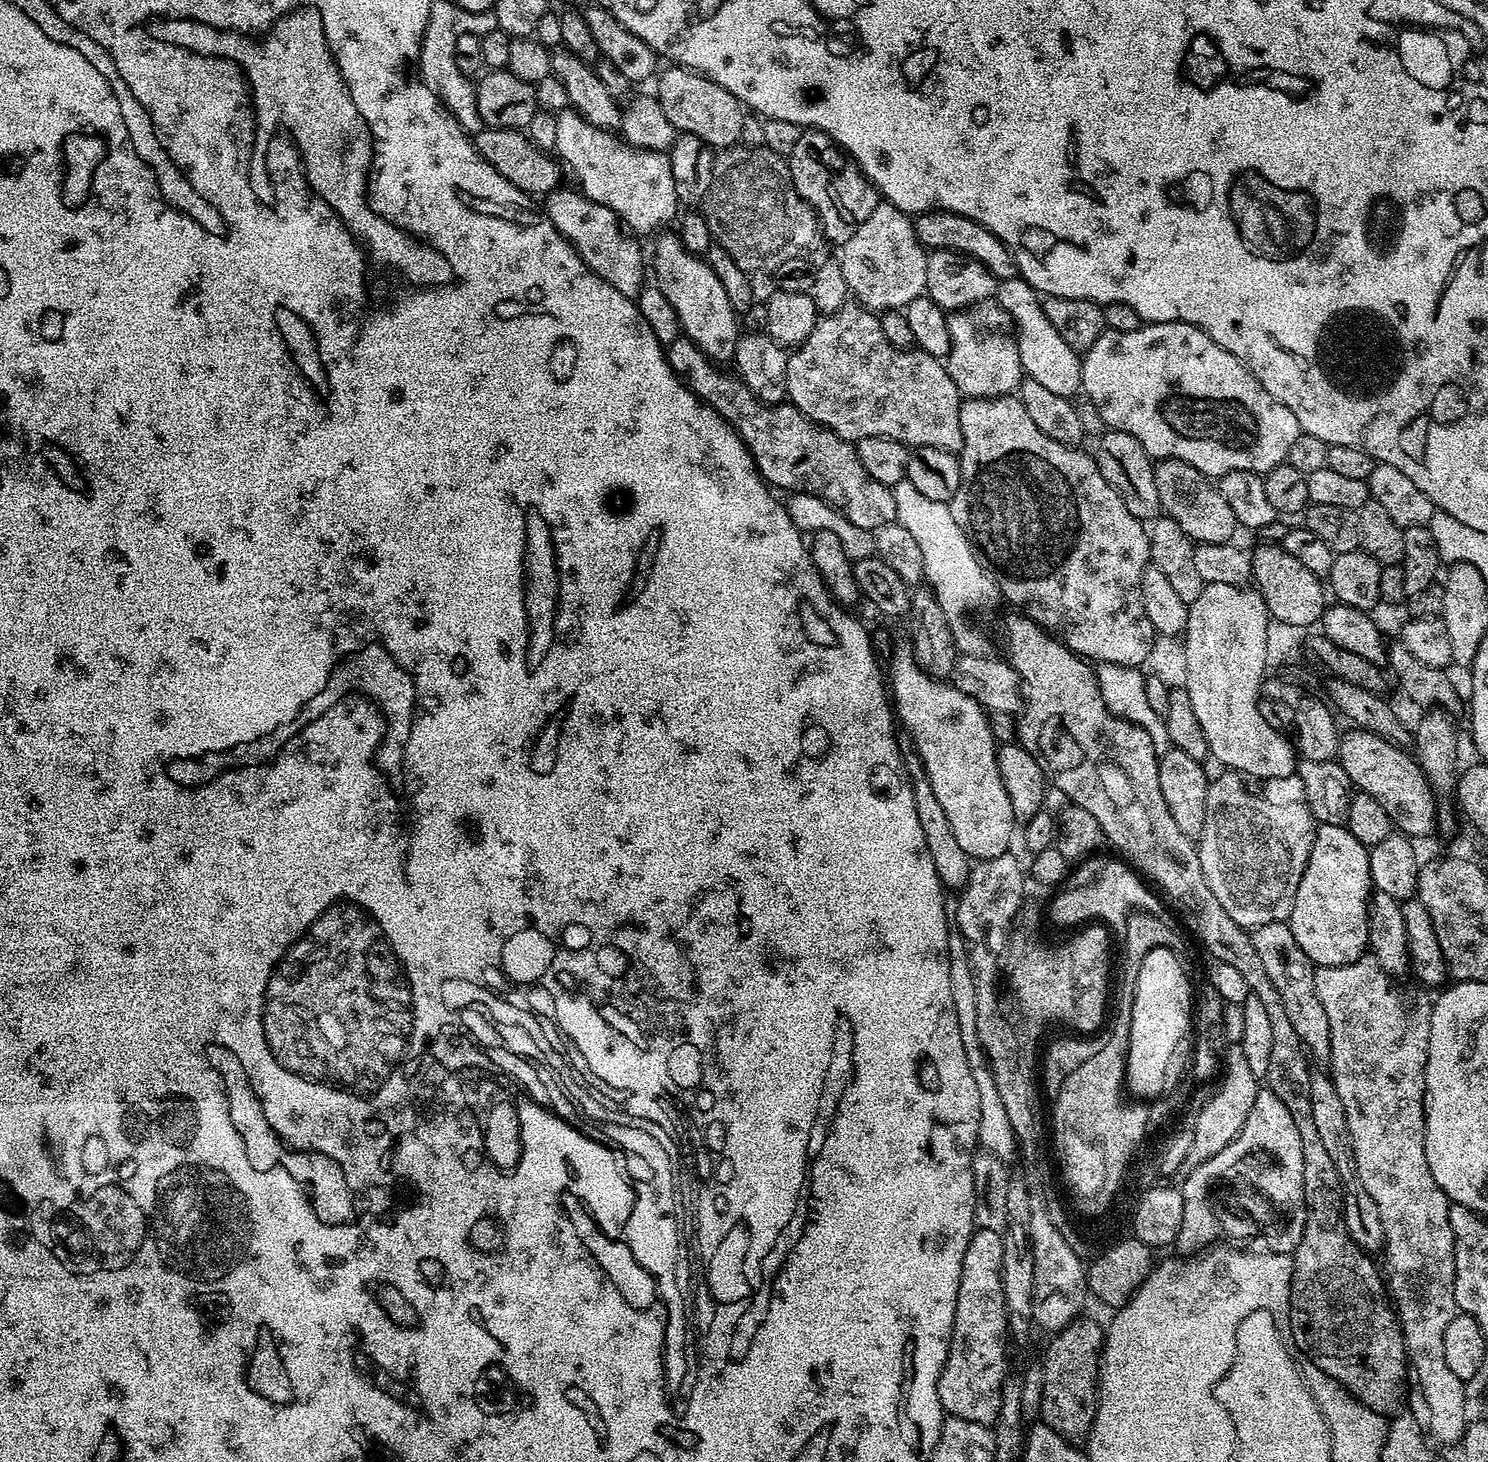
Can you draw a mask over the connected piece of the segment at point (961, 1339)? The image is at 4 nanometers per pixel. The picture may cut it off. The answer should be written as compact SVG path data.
M977 1227L972 1233L970 1246L966 1246L966 1258L962 1258L952 1337L938 1378L940 1407L948 1416L989 1426L995 1425L1000 1417L1002 1386L1010 1376L1008 1311L1002 1294L1003 1241L1003 1235L994 1230Z

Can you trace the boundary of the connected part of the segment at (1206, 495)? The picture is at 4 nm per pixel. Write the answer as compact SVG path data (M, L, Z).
M1157 460L1152 469L1163 515L1174 518L1192 541L1199 545L1229 543L1233 539L1232 535L1238 532L1234 510L1226 506L1226 498L1209 477L1181 460Z

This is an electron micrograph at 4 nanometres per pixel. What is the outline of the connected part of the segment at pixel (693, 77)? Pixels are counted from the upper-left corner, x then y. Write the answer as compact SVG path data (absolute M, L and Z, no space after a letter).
M668 66L655 81L654 95L659 100L666 118L676 127L677 133L689 132L713 150L731 148L741 143L744 136L745 109L740 100L718 82L701 76L691 68Z

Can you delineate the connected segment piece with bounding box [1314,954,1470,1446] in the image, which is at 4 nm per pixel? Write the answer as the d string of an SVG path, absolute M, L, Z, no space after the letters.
M1371 954L1360 956L1346 966L1316 968L1314 978L1318 1002L1322 1002L1322 1010L1326 1010L1326 1019L1330 1022L1330 1075L1338 1090L1342 1110L1346 1110L1354 1176L1366 1194L1374 1198L1378 1215L1382 1217L1382 1275L1394 1311L1400 1317L1408 1363L1415 1379L1416 1376L1420 1379L1420 1392L1428 1407L1426 1432L1437 1445L1456 1446L1470 1423L1470 1398L1464 1393L1465 1380L1451 1372L1442 1347L1442 1334L1446 1334L1446 1326L1450 1326L1450 1318L1456 1316L1458 1309L1454 1298L1454 1234L1448 1218L1450 1201L1438 1182L1434 1182L1434 1174L1430 1174L1424 1141L1424 1071L1430 1038L1430 1008L1427 1003L1415 1004L1392 984L1395 984L1393 977L1378 966Z

